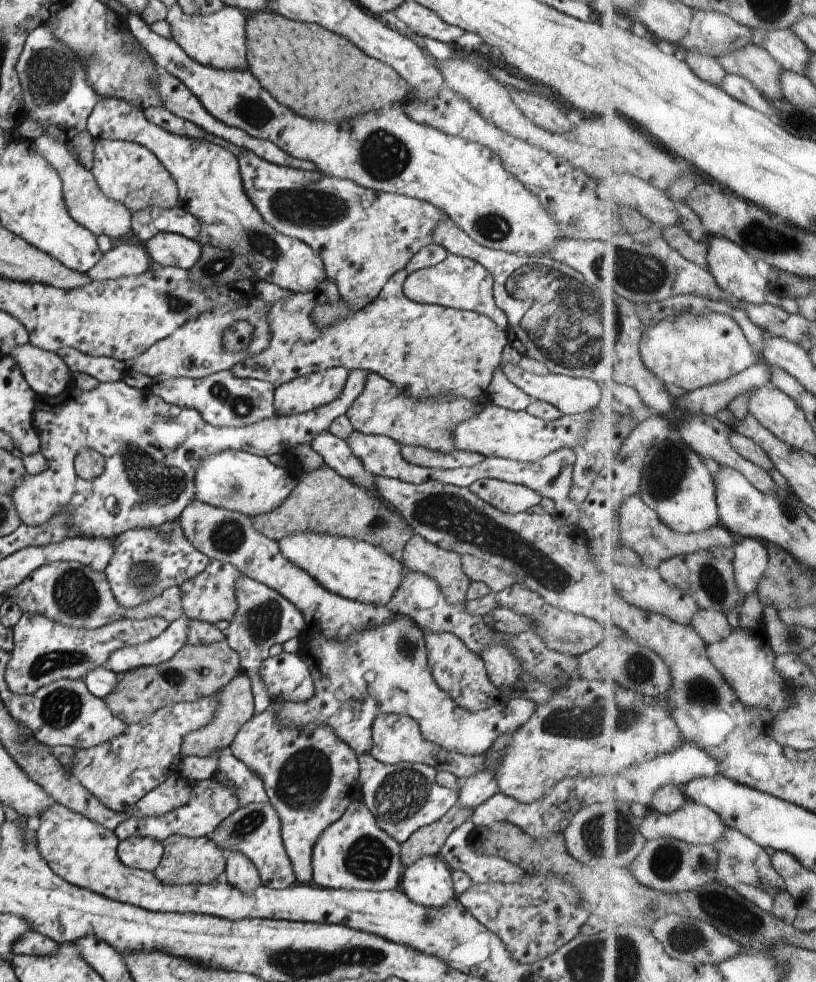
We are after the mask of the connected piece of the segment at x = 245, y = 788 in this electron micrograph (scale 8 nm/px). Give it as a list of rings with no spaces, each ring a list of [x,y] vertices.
[[[232,754],[220,756],[216,772],[212,777],[239,792],[240,807],[269,802],[262,779]]]

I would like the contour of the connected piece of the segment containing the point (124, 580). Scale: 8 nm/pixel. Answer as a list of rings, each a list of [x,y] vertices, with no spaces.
[[[178,522],[168,536],[163,535],[157,527],[130,529],[112,538],[111,542],[113,555],[103,573],[118,604],[127,609],[155,599],[167,588],[179,587],[185,580],[201,573],[210,562],[206,555],[190,544]]]

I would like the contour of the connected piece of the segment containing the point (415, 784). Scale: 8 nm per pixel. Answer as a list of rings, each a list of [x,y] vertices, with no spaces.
[[[370,753],[360,755],[358,762],[358,785],[363,803],[374,815],[378,826],[400,844],[415,830],[442,818],[459,800],[459,791],[438,785],[435,779],[438,772],[429,764],[401,762],[387,765]]]

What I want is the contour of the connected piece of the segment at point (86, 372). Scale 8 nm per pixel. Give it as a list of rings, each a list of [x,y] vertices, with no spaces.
[[[57,347],[56,353],[72,372],[73,386],[83,391],[94,390],[100,383],[125,380],[125,362],[110,357],[91,357],[72,347]]]

